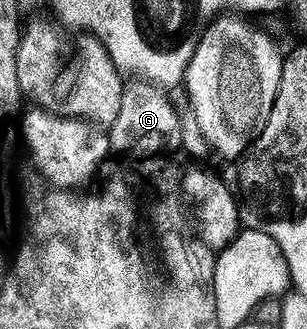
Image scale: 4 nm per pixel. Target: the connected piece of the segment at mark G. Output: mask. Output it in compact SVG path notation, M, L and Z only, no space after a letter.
M132 80L120 91L120 103L106 133L113 151L137 150L147 156L160 156L163 150L180 150L180 114L162 91L148 80Z

